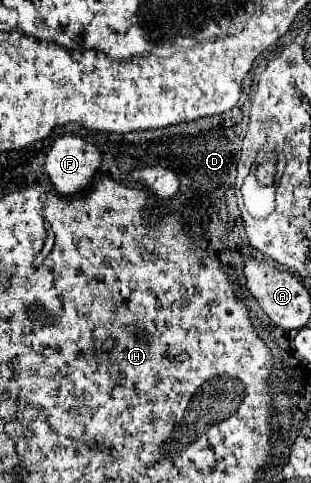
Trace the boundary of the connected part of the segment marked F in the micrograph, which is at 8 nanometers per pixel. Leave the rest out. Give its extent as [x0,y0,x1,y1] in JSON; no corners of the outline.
[46,134,102,194]

